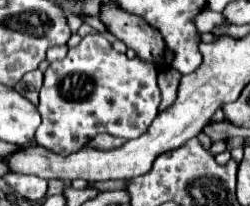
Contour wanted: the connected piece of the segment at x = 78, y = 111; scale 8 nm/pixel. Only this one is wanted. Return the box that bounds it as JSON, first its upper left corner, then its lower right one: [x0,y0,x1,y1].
[35,35,161,155]

